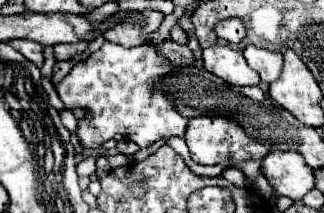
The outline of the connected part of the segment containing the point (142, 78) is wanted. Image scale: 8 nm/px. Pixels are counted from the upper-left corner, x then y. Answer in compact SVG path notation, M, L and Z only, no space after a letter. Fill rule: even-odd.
M105 41L105 45L97 53L91 53L85 63L75 65L69 71L69 75L63 77L55 85L55 89L57 89L63 105L69 111L73 111L77 107L85 111L85 117L77 121L76 131L79 141L83 146L92 148L95 153L100 155L103 153L102 143L113 139L115 133L125 131L125 139L129 139L129 141L137 143L141 149L145 149L145 147L153 145L157 139L163 139L163 137L183 137L185 135L187 119L177 113L175 105L167 99L165 91L161 91L161 89L155 87L173 69L175 67L169 63L169 59L163 57L155 49L155 45L151 45L151 43L143 43L143 45L137 45L137 47L129 47L127 49L127 47L121 47L121 45L115 45L115 43Z

